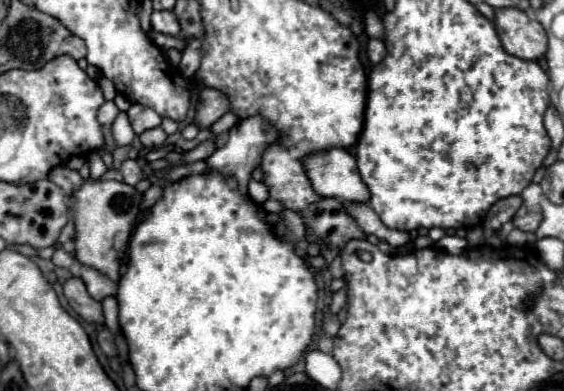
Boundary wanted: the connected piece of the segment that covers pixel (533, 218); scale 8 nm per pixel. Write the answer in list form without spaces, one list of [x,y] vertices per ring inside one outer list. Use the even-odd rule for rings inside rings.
[[[524,214],[524,216],[516,216],[516,218],[512,220],[512,224],[514,224],[516,228],[524,230],[524,232],[534,232],[534,230],[538,228],[540,220],[542,220],[540,214]]]

